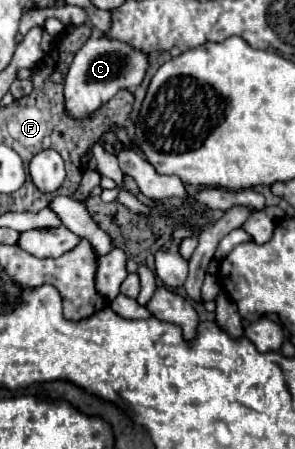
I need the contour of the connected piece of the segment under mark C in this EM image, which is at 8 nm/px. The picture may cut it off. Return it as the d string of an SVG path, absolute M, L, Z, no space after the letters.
M90 37L76 53L66 77L68 83L66 111L72 117L86 117L94 113L94 109L112 99L114 93L118 93L118 89L134 91L142 83L146 69L148 61L144 53L130 49L130 45L122 41L110 41L106 37Z

